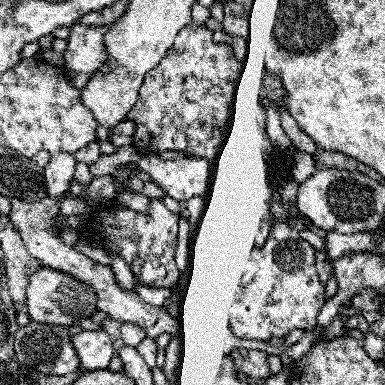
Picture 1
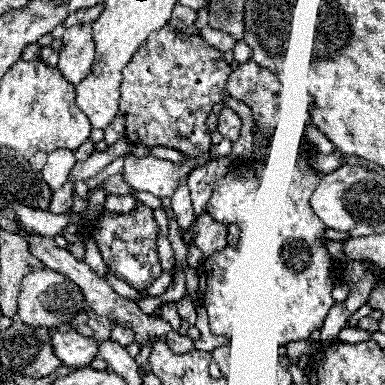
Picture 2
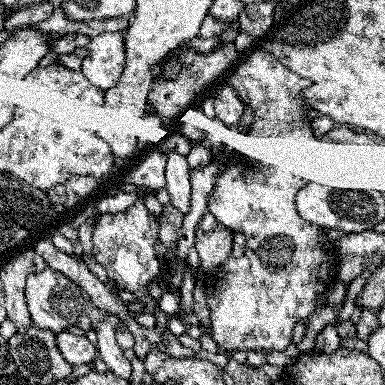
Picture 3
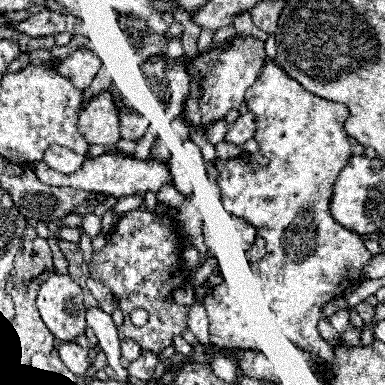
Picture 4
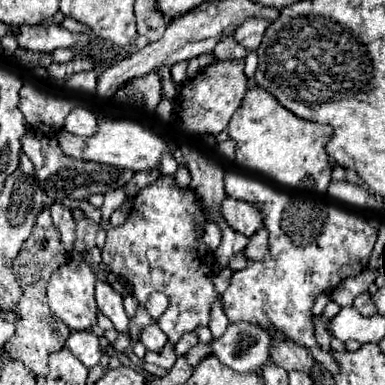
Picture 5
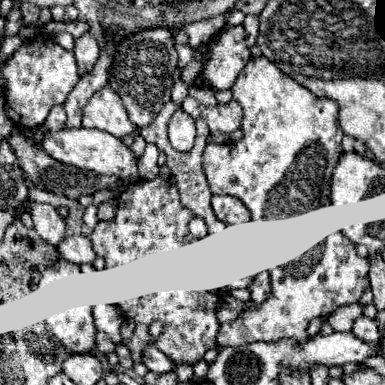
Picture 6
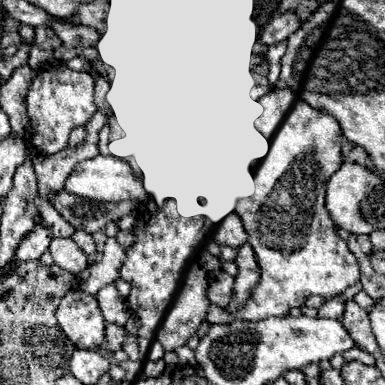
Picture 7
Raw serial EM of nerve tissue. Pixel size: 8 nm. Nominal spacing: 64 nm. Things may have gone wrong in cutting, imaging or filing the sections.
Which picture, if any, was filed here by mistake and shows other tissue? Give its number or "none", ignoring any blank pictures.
none

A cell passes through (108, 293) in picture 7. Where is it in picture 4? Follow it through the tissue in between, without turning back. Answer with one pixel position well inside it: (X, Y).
(106, 330)

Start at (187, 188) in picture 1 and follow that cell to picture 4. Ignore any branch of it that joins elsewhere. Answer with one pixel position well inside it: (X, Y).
(120, 176)

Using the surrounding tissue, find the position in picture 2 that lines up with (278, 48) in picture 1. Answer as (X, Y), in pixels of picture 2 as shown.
(268, 45)

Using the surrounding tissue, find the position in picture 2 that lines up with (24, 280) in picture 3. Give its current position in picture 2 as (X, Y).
(20, 281)

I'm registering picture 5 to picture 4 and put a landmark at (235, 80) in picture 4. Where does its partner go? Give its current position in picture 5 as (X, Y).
(213, 105)

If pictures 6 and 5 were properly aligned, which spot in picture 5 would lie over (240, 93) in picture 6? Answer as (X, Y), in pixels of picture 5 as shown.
(236, 131)

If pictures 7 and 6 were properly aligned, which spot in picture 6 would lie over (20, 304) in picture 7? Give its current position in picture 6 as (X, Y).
(5, 282)

